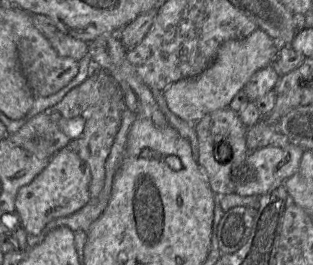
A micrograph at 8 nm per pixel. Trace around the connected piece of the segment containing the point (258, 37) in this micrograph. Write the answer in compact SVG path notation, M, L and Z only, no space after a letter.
M261 29L255 30L247 38L229 40L221 44L211 65L195 77L182 79L171 84L164 92L168 109L178 118L196 124L206 114L227 108L235 95L244 88L252 75L258 70L273 64L279 52L279 46Z

